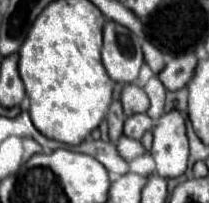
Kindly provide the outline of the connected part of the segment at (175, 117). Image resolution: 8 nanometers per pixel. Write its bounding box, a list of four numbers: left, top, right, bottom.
[151,108,189,178]

